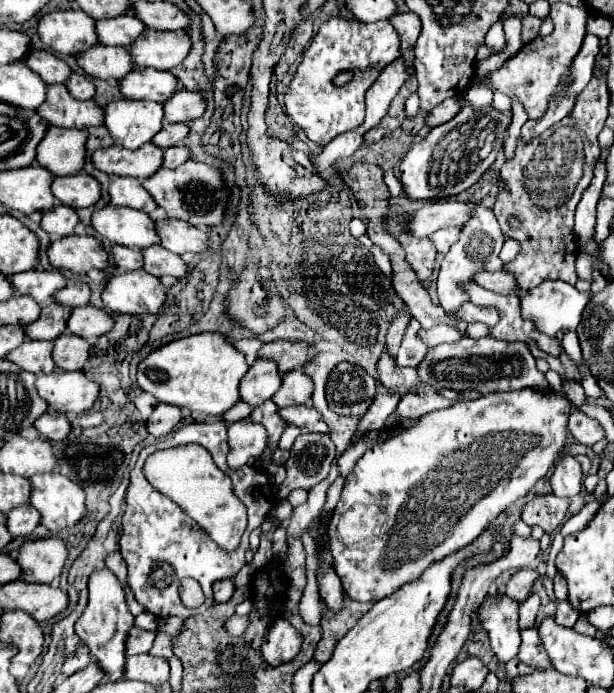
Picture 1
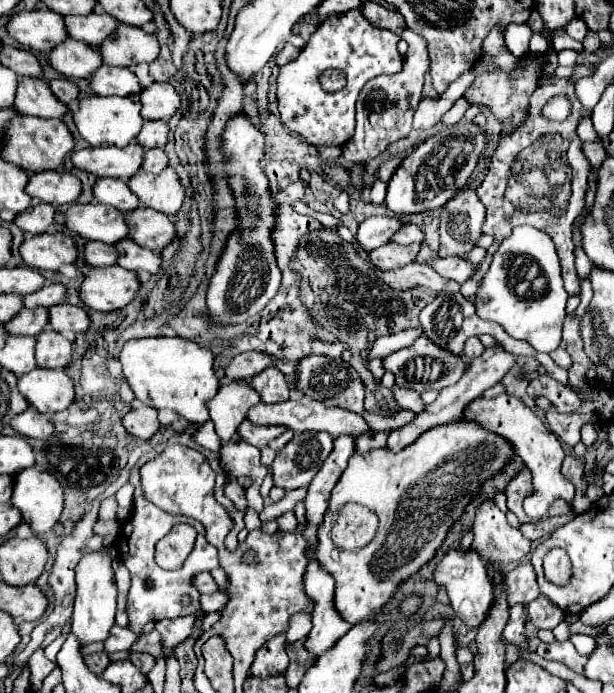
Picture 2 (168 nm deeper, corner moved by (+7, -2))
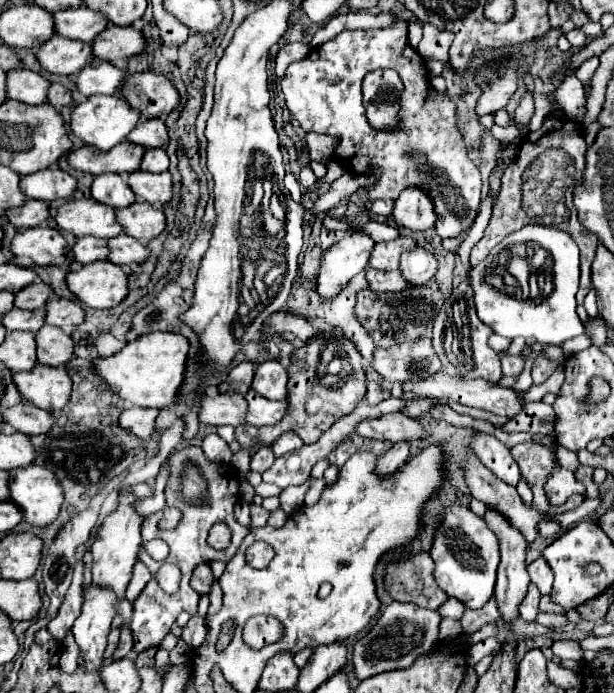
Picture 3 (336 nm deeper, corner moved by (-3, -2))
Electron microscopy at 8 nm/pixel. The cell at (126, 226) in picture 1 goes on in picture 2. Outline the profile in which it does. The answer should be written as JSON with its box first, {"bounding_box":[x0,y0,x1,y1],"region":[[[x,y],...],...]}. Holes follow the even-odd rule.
{"bounding_box":[64,203,128,245],"region":[[[72,203],[64,213],[64,225],[82,239],[94,239],[110,245],[126,239],[128,235],[128,227],[120,211],[100,203]]]}

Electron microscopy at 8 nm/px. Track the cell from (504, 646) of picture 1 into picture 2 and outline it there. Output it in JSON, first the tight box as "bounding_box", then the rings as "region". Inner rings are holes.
{"bounding_box":[434,543,494,627],"region":[[[454,543],[440,559],[440,563],[436,565],[434,571],[434,583],[442,589],[446,589],[448,599],[450,599],[450,607],[454,609],[456,617],[460,617],[462,621],[466,621],[468,627],[480,627],[480,623],[486,619],[486,613],[490,609],[490,605],[494,603],[494,587],[492,581],[486,573],[486,567],[480,559],[480,555],[472,549],[462,551],[460,543]]]}

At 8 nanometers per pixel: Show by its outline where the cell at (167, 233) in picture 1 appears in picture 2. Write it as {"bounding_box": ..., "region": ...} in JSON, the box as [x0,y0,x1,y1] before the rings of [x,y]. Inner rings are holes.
{"bounding_box":[124,207,176,253],"region":[[[146,207],[126,211],[124,219],[128,223],[128,239],[154,253],[160,253],[176,235],[174,223],[164,213]]]}

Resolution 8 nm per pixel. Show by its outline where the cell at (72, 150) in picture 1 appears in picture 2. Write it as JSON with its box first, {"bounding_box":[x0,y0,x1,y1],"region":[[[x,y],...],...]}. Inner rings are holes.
{"bounding_box":[4,115,74,173],"region":[[[16,115],[12,123],[8,123],[8,131],[4,135],[4,161],[10,161],[22,167],[28,173],[42,173],[48,169],[58,169],[64,163],[66,153],[74,147],[74,139],[62,119],[32,119],[26,115]]]}

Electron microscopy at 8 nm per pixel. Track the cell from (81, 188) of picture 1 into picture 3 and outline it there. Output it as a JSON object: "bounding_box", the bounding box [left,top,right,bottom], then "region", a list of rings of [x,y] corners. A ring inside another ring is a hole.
{"bounding_box":[20,169,78,203],"region":[[[46,169],[22,177],[20,187],[28,199],[40,199],[52,203],[70,199],[78,187],[78,181],[62,169]]]}

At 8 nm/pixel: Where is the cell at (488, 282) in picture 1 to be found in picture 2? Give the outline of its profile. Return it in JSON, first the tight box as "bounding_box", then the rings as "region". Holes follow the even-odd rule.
{"bounding_box":[428,257,476,283],"region":[[[436,257],[436,259],[428,259],[428,267],[432,267],[438,275],[446,277],[446,279],[454,279],[458,283],[464,283],[476,269],[476,265],[462,261],[458,257]]]}

